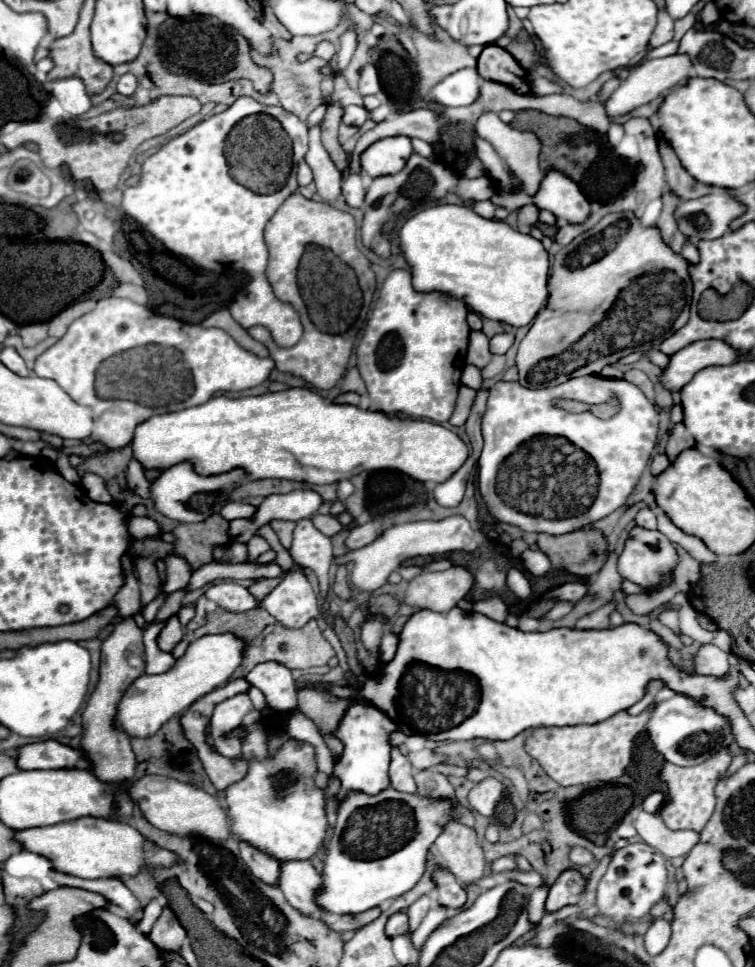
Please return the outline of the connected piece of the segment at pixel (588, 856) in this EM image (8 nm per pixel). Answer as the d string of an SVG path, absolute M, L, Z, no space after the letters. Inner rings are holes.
M572 848L570 850L570 860L576 866L594 866L596 864L594 854L590 850L586 850L586 848Z

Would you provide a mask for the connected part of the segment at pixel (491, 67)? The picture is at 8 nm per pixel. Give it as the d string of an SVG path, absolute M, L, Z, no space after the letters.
M488 44L482 48L478 56L478 72L486 80L496 80L502 84L512 86L514 90L520 90L520 94L530 92L526 72L518 66L518 62L500 46Z

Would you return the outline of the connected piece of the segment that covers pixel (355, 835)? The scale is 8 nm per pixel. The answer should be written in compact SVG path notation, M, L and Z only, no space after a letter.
M386 788L376 796L364 792L348 792L338 804L338 820L326 846L322 888L316 894L316 904L328 914L360 914L408 892L426 870L428 848L438 838L444 826L444 818L450 818L448 800L436 802L418 794L398 792L394 788Z

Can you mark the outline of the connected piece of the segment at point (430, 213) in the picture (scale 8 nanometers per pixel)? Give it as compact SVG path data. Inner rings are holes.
M437 204L431 207L426 206L420 209L414 216L410 216L398 230L398 238L400 238L400 252L402 256L406 258L408 266L410 266L410 272L412 272L412 286L416 292L442 292L446 296L452 296L452 298L460 298L466 302L466 306L470 306L476 314L484 316L484 318L490 318L490 320L498 320L498 322L506 322L514 328L518 326L526 326L528 322L532 322L532 318L540 312L540 306L544 306L544 298L548 296L548 252L544 250L542 242L532 238L530 234L522 234L514 228L510 228L506 222L500 222L500 220L486 220L482 216L478 216L472 208L468 208L465 205L456 204Z

